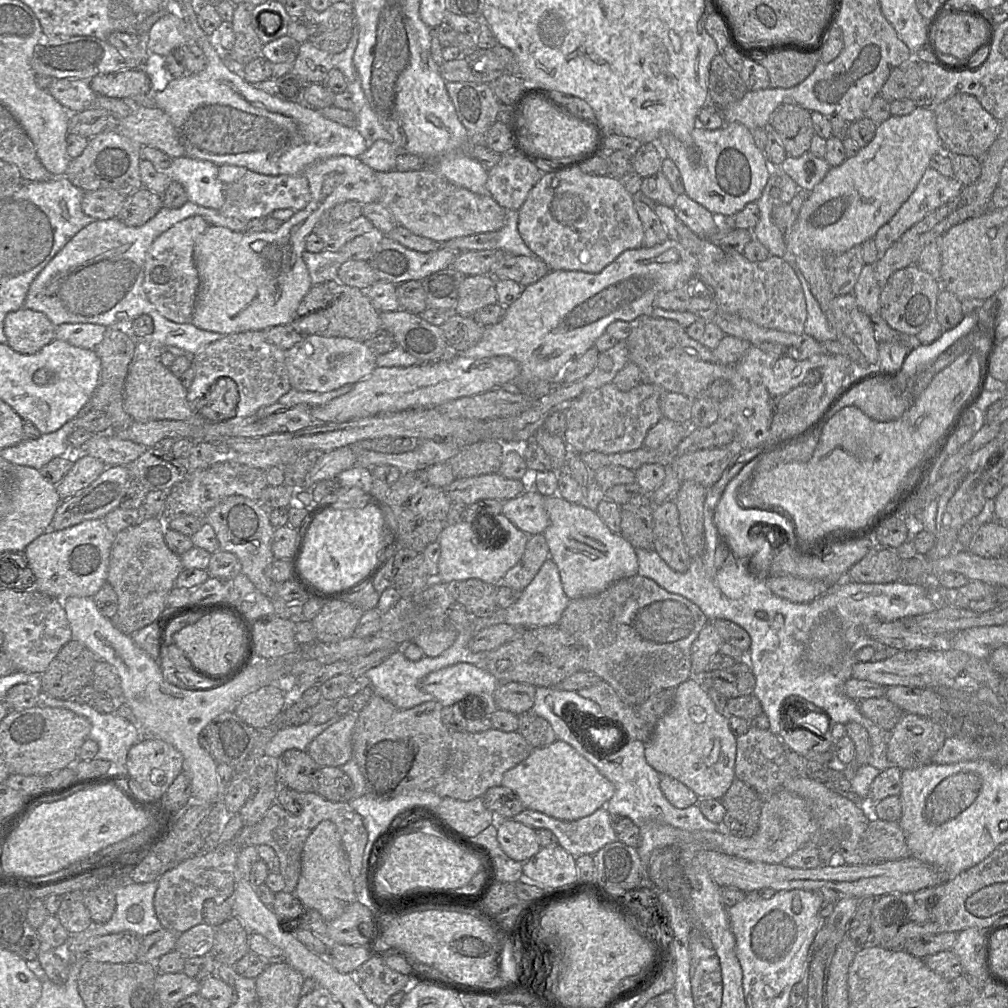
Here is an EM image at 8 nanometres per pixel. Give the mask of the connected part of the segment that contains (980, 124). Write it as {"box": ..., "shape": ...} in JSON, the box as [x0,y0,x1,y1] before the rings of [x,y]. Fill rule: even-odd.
{"box":[933,94,1001,159],"shape":[[[955,94],[934,107],[933,110],[938,134],[950,155],[968,155],[982,159],[998,136],[1001,122],[971,94]]]}

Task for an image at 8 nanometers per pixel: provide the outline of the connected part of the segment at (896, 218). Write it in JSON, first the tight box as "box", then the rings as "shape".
{"box":[873,166,964,259],"shape":[[[929,166],[909,198],[900,206],[893,217],[882,225],[873,237],[878,253],[878,259],[883,257],[888,248],[896,242],[909,228],[920,222],[931,212],[955,198],[964,185],[955,177],[946,177]]]}

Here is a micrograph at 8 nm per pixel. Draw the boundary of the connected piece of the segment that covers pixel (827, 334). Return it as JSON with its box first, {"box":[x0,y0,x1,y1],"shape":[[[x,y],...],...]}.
{"box":[782,251,837,343],"shape":[[[786,251],[782,258],[793,268],[803,289],[807,307],[807,319],[804,333],[812,336],[819,343],[828,340],[836,340],[837,334],[829,324],[826,314],[823,312],[819,302],[812,294],[809,283],[797,266],[795,257],[789,251]]]}

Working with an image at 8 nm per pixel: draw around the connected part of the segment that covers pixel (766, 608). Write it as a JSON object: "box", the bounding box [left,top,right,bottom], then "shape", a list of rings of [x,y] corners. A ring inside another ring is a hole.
{"box":[635,499,944,799],"shape":[[[705,499],[705,504],[704,504],[704,537],[705,537],[705,552],[702,555],[701,558],[694,558],[691,559],[691,564],[690,567],[687,571],[685,572],[677,572],[673,570],[668,564],[658,555],[658,553],[652,549],[652,550],[645,550],[642,548],[636,548],[635,551],[637,553],[638,557],[638,573],[637,575],[652,579],[655,581],[659,586],[664,588],[666,591],[674,594],[679,594],[694,604],[696,604],[702,612],[708,617],[709,620],[716,620],[716,619],[724,619],[724,620],[729,620],[732,621],[739,626],[741,626],[744,630],[748,632],[751,638],[751,646],[749,649],[749,652],[747,654],[747,659],[743,660],[742,662],[747,662],[751,669],[752,672],[756,678],[756,685],[753,694],[759,699],[762,705],[763,712],[767,715],[770,723],[769,730],[778,736],[780,738],[780,732],[783,727],[783,712],[786,709],[797,709],[798,712],[802,712],[806,714],[806,710],[808,710],[808,707],[803,703],[803,702],[811,702],[814,704],[816,707],[821,709],[821,711],[825,712],[829,716],[829,723],[835,723],[836,725],[833,727],[834,729],[834,737],[833,737],[833,750],[832,750],[832,758],[831,761],[828,763],[828,768],[832,768],[829,766],[833,766],[833,764],[840,764],[841,761],[839,760],[837,753],[836,753],[836,744],[842,738],[843,736],[846,735],[845,733],[845,728],[844,725],[849,723],[849,722],[856,722],[860,725],[862,725],[868,732],[870,739],[871,739],[871,744],[872,744],[872,752],[871,756],[869,758],[868,764],[862,765],[859,767],[857,770],[855,776],[853,779],[850,781],[851,783],[851,789],[853,792],[855,792],[857,795],[859,795],[862,799],[866,799],[870,786],[874,779],[881,773],[881,771],[884,771],[888,769],[891,765],[891,763],[887,759],[887,743],[889,740],[889,731],[886,731],[879,726],[877,726],[875,723],[873,723],[870,719],[866,718],[865,716],[862,715],[859,709],[859,701],[854,700],[849,698],[845,692],[844,692],[844,684],[845,682],[852,678],[852,669],[853,666],[857,663],[856,659],[856,653],[858,652],[859,649],[862,649],[865,646],[876,646],[876,642],[872,638],[870,638],[866,634],[866,628],[868,625],[874,623],[874,622],[891,622],[895,620],[901,620],[901,619],[908,619],[914,616],[930,613],[940,607],[941,605],[944,605],[940,603],[936,597],[934,596],[933,593],[933,588],[932,592],[928,587],[924,584],[910,584],[907,582],[904,582],[902,580],[897,580],[894,582],[890,583],[859,583],[859,582],[853,582],[850,580],[844,579],[840,584],[834,585],[829,589],[825,594],[823,594],[821,597],[807,603],[794,603],[789,600],[783,599],[779,596],[776,596],[770,588],[767,586],[766,579],[762,577],[756,577],[753,575],[748,567],[745,565],[744,562],[741,560],[737,559],[733,553],[730,551],[728,546],[724,541],[722,541],[719,532],[717,530],[717,527],[714,523],[713,520],[713,509],[709,508],[706,504],[706,499]]]}

